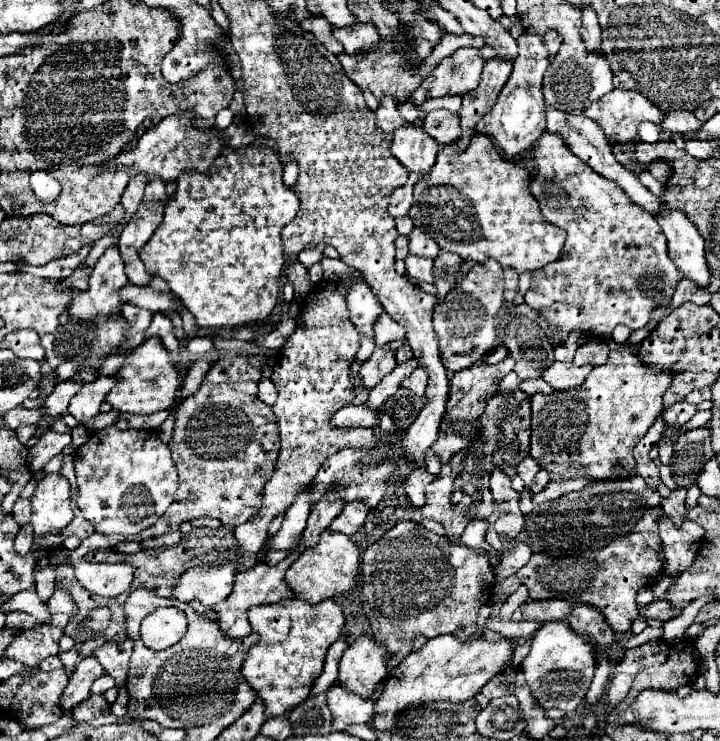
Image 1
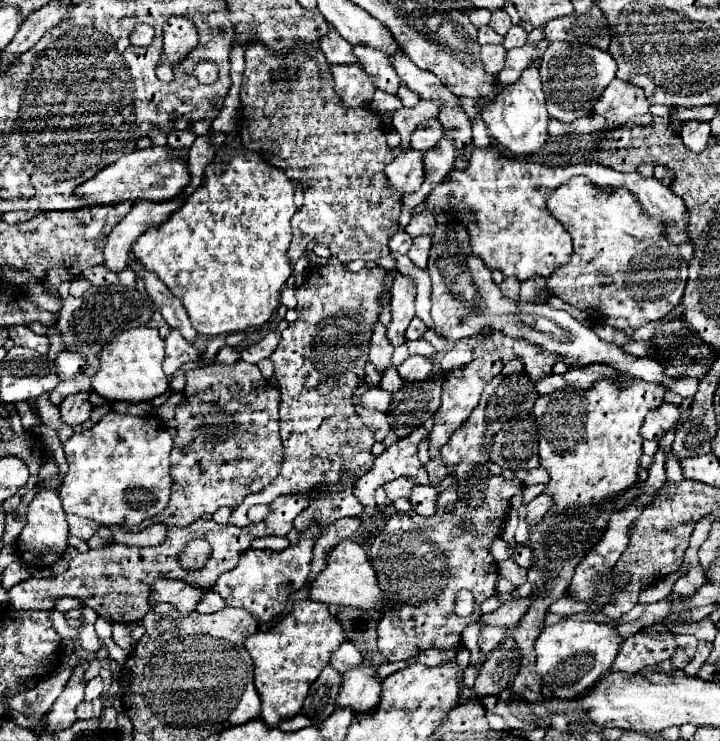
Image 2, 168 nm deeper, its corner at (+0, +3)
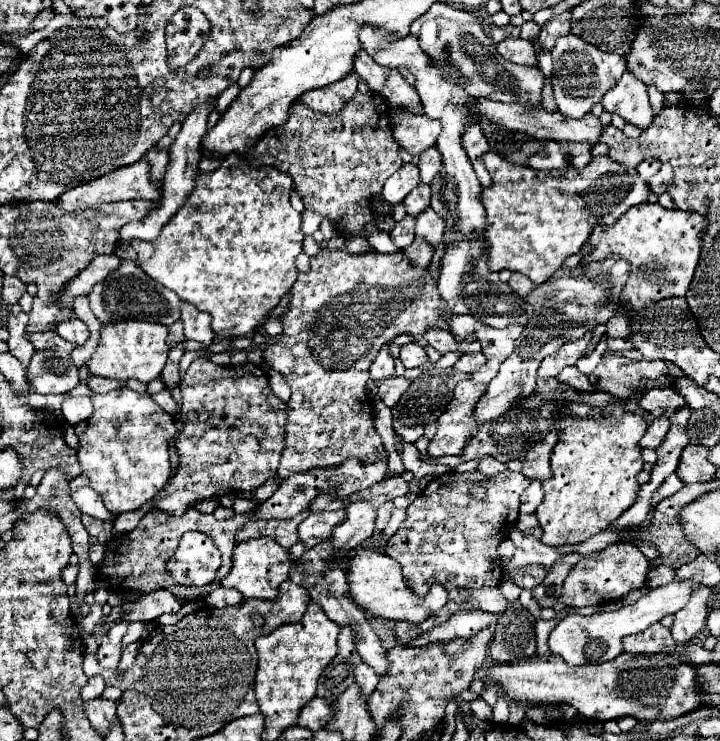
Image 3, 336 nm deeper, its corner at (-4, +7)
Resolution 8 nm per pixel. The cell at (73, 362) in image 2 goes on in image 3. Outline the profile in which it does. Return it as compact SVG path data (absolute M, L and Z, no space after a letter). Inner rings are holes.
M74 313L70 319L66 321L60 321L60 325L56 327L56 333L66 339L66 341L72 341L76 345L82 345L88 337L90 337L90 331L86 327L86 323L82 323Z

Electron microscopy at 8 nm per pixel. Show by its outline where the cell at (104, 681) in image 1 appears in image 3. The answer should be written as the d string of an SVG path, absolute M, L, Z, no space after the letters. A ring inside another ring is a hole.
M94 675L88 679L88 683L82 687L82 699L90 701L90 699L98 699L104 691L104 679L100 675Z

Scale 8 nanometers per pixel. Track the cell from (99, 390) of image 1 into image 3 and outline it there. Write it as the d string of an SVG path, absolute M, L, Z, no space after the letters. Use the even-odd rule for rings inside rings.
M70 397L62 403L62 415L70 425L86 421L92 417L92 401L90 397Z

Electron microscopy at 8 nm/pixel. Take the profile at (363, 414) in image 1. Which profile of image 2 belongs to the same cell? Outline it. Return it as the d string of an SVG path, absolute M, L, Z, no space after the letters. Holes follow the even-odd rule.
M370 387L362 397L360 397L360 407L366 409L374 409L374 411L386 411L390 405L390 393L378 389L378 387Z

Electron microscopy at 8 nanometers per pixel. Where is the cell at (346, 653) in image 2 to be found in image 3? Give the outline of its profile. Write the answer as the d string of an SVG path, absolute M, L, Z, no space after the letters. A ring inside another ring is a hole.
M362 663L356 667L356 685L360 687L360 695L368 701L368 697L374 693L374 689L378 685L378 675L374 673L372 667Z

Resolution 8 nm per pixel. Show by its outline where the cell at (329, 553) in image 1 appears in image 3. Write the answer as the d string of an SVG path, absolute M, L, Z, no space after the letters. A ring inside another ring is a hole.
M358 549L354 557L348 559L348 583L350 583L350 597L366 611L370 611L374 617L392 619L392 621L410 621L410 623L422 623L426 617L430 617L434 611L442 609L446 605L446 589L440 583L434 583L428 591L428 595L422 599L414 595L408 585L404 583L400 563L390 559L388 555L382 555L374 549Z

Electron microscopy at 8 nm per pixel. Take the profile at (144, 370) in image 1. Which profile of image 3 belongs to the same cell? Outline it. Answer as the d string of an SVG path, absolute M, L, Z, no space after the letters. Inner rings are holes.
M120 321L120 323L108 323L100 327L100 339L94 355L86 361L92 375L108 377L108 379L138 379L142 383L148 383L152 379L158 379L166 357L168 357L168 327L160 323L146 323L146 321Z

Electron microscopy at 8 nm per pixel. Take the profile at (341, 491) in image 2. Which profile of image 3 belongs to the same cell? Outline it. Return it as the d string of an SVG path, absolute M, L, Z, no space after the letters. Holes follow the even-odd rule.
M324 511L324 513L310 513L300 525L298 525L298 539L304 543L306 549L312 549L314 545L328 541L332 535L332 529L344 521L346 513L340 511Z

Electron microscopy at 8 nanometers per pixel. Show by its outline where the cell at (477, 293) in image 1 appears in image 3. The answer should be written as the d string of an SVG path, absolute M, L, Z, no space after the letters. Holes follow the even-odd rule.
M464 353L458 363L454 365L456 371L464 371L464 373L472 373L476 369L480 369L486 363L486 357L482 353Z

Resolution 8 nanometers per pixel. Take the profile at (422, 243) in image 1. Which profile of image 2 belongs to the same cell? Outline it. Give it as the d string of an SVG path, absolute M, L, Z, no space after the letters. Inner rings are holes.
M418 213L412 217L412 221L404 229L412 237L432 237L436 231L436 221L430 213Z

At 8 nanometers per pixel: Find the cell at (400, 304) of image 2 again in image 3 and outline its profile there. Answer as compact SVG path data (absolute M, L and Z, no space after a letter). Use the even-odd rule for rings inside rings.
M414 239L412 245L404 249L404 253L410 257L414 265L428 265L434 255L434 247L426 239Z

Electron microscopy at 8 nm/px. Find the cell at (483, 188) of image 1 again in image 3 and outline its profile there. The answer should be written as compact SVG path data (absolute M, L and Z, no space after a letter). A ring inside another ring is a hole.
M488 151L484 165L494 181L492 189L484 189L480 197L486 207L488 269L518 271L536 285L548 281L566 257L578 253L596 225L612 225L630 207L646 203L650 193L636 169L622 167L610 157L594 157L584 171L558 173L514 165Z

